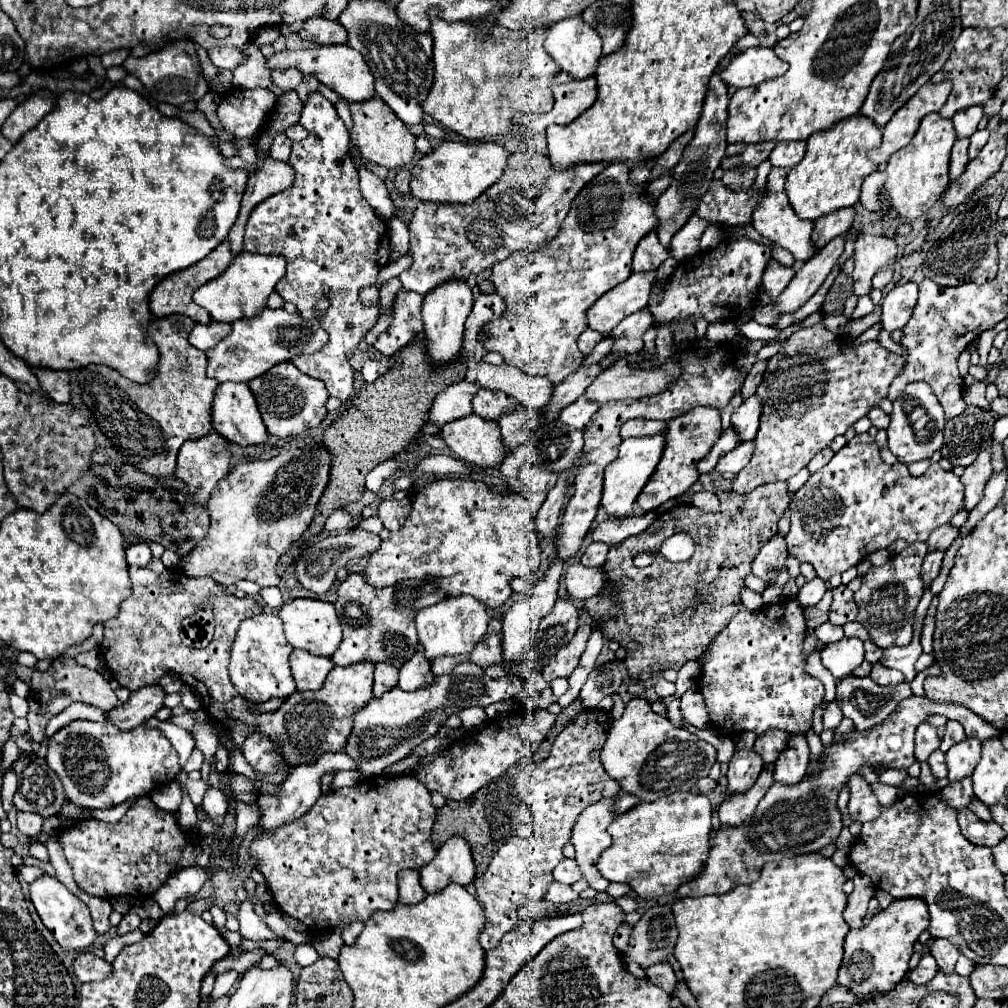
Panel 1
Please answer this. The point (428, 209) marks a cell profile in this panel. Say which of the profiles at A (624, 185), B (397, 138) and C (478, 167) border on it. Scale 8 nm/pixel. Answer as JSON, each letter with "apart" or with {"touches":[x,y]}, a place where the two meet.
{"A":{"touches":[559,228]},"B":"apart","C":{"touches":[476,197]}}

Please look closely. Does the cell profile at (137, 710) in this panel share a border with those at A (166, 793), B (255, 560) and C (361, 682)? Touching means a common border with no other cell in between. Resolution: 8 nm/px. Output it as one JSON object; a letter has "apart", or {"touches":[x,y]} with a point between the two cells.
{"A":"apart","B":"apart","C":{"touches":[145,685]}}

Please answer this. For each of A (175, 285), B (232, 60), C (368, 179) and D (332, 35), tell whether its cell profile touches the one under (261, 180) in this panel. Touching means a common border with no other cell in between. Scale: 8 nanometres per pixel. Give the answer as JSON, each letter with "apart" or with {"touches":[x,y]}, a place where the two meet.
{"A":{"touches":[229,247]},"B":"apart","C":"apart","D":"apart"}

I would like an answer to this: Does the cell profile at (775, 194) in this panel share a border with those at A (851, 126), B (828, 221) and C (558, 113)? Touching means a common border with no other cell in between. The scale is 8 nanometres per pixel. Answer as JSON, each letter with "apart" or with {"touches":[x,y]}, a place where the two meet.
{"A":{"touches":[791,204]},"B":{"touches":[811,238]},"C":"apart"}

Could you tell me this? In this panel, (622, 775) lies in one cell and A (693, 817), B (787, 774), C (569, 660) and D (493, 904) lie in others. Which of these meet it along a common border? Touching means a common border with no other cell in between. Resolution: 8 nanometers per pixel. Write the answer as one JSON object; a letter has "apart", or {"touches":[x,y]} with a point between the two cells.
{"A":{"touches":[667,795]},"B":"apart","C":"apart","D":{"touches":[601,762]}}

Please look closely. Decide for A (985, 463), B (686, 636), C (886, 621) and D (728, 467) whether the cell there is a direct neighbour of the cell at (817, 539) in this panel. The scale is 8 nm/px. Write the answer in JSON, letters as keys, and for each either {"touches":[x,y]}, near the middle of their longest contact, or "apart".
{"A":{"touches":[963,492]},"B":{"touches":[790,504]},"C":{"touches":[917,540]},"D":"apart"}

